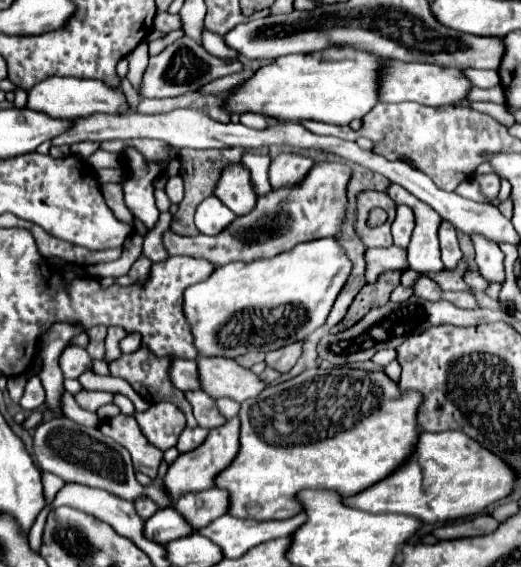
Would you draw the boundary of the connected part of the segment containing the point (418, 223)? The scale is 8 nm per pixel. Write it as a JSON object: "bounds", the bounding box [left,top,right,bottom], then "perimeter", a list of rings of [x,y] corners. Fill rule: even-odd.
{"bounds":[388,184,444,272],"perimeter":[[[390,184],[388,196],[396,204],[406,204],[414,212],[415,228],[406,248],[410,268],[416,272],[440,272],[444,268],[438,246],[438,228],[442,218],[432,208],[428,208],[428,204],[424,204],[410,192],[404,192],[404,188],[396,184]]]}

